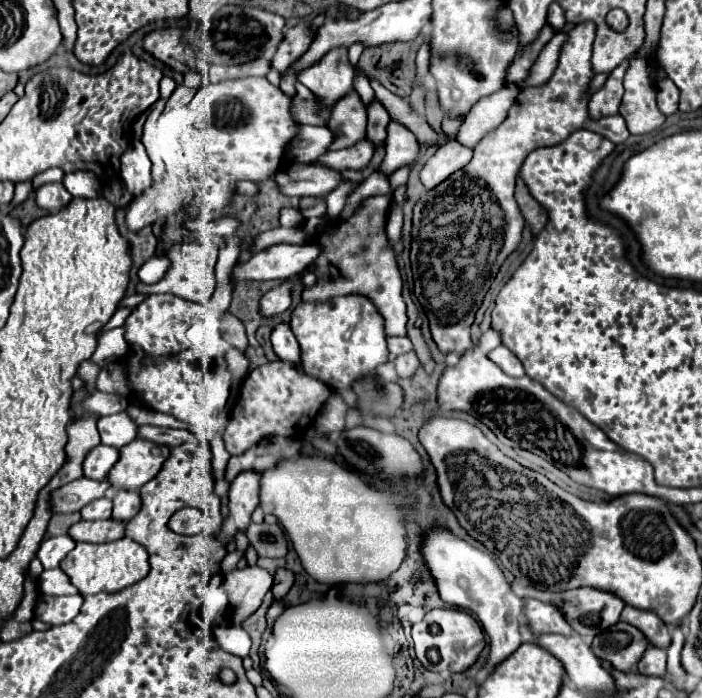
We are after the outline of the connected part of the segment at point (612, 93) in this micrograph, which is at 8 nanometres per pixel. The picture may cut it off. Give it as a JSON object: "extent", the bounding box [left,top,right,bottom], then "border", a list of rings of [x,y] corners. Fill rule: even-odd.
{"extent":[590,61,628,119],"border":[[[622,61],[610,73],[604,87],[592,95],[592,99],[590,99],[590,115],[592,115],[592,119],[600,119],[600,117],[608,117],[608,115],[618,113],[618,107],[620,107],[620,101],[622,101],[622,95],[624,95],[622,79],[624,79],[626,69],[628,69],[628,61]]]}

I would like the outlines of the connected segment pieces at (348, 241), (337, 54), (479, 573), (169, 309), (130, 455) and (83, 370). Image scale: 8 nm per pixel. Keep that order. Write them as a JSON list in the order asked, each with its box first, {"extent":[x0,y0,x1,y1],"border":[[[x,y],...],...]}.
[{"extent":[302,195,406,335],"border":[[[382,195],[382,197],[370,197],[362,203],[362,207],[358,209],[356,215],[352,215],[348,221],[344,223],[338,223],[336,231],[330,231],[328,227],[328,233],[322,233],[318,237],[318,243],[322,243],[322,253],[320,257],[314,261],[316,265],[316,273],[322,277],[322,281],[310,289],[304,289],[302,291],[302,301],[304,303],[324,303],[332,297],[338,297],[338,295],[362,295],[362,297],[368,297],[378,313],[384,317],[384,327],[386,327],[386,335],[406,335],[406,305],[404,305],[404,299],[402,299],[402,279],[400,279],[400,273],[398,273],[398,267],[396,267],[396,253],[388,247],[388,237],[386,237],[386,231],[384,231],[384,219],[386,219],[386,213],[388,213],[388,207],[390,207],[391,195]]]},{"extent":[298,47,354,109],"border":[[[344,47],[332,49],[316,65],[304,69],[298,77],[298,81],[306,85],[326,109],[334,107],[340,97],[352,91],[352,79],[354,69],[348,63],[348,51]]]},{"extent":[422,529,522,671],"border":[[[446,529],[428,531],[428,535],[424,537],[422,555],[428,569],[432,571],[432,577],[436,579],[440,597],[454,607],[472,611],[480,621],[484,633],[490,639],[490,651],[484,667],[492,671],[496,665],[508,659],[522,643],[522,635],[520,635],[522,599],[518,599],[512,593],[508,581],[504,579],[500,567],[496,565],[490,553],[472,547],[470,543],[458,539]]]},{"extent":[124,295,190,355],"border":[[[148,295],[132,309],[124,325],[124,337],[134,351],[146,355],[172,355],[190,347],[184,333],[184,299],[176,295]]]},{"extent":[108,439,170,491],"border":[[[136,439],[120,449],[120,461],[112,467],[108,481],[114,487],[138,491],[156,477],[168,453],[170,449],[166,445],[158,445],[148,439]]]},{"extent":[78,361,100,387],"border":[[[84,361],[84,363],[80,365],[80,369],[78,369],[78,377],[86,379],[86,381],[88,381],[88,385],[96,387],[96,375],[98,375],[98,371],[100,371],[100,369],[92,367],[92,365],[90,365],[90,361]]]}]

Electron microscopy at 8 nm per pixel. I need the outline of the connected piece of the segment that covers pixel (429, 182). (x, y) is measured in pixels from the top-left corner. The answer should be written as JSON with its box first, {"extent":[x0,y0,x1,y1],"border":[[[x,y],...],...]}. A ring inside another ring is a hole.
{"extent":[420,141,472,191],"border":[[[446,141],[444,147],[440,147],[422,167],[420,181],[426,187],[426,191],[434,189],[434,185],[440,185],[446,181],[456,169],[464,169],[468,161],[472,159],[472,149],[462,147],[458,141]]]}

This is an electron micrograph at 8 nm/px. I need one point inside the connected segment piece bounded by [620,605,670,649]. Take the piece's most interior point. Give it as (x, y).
(649, 623)

